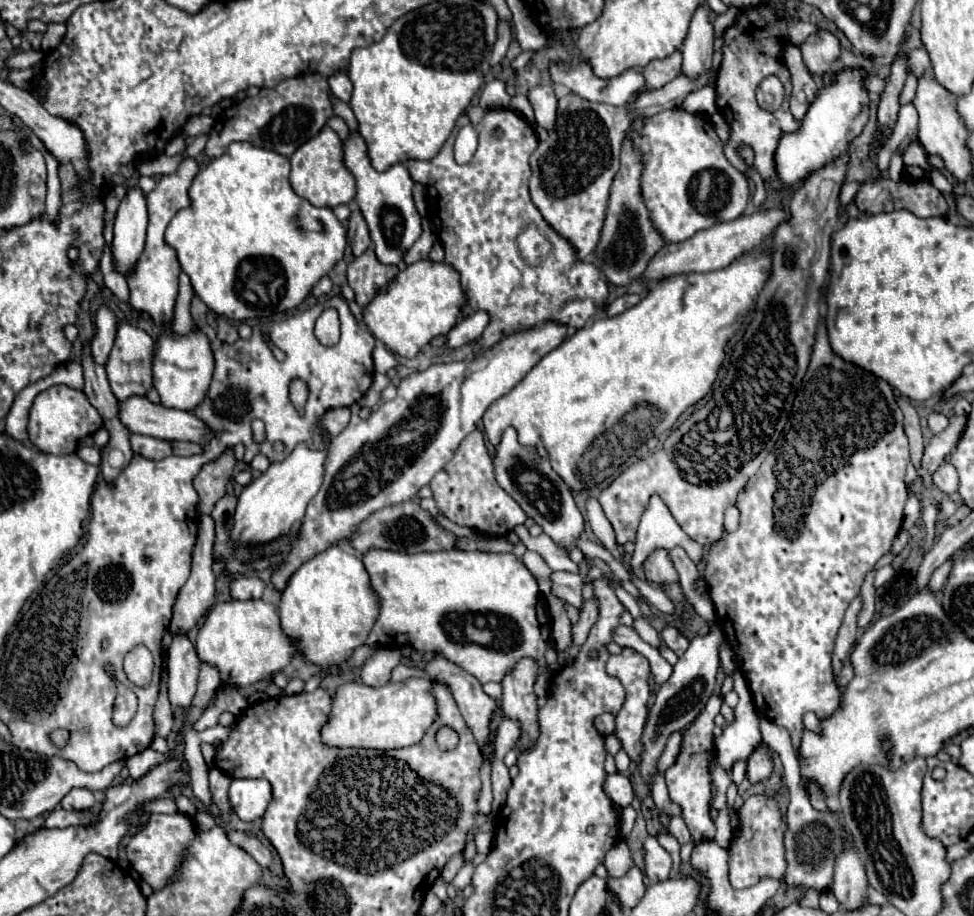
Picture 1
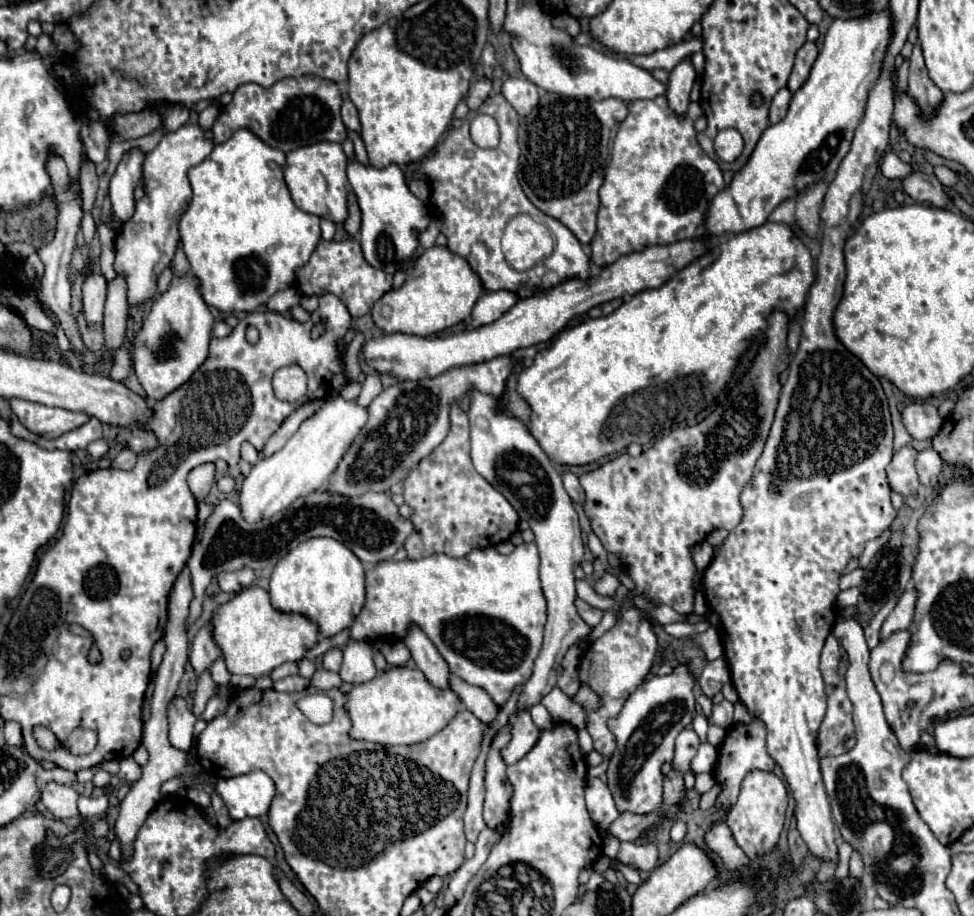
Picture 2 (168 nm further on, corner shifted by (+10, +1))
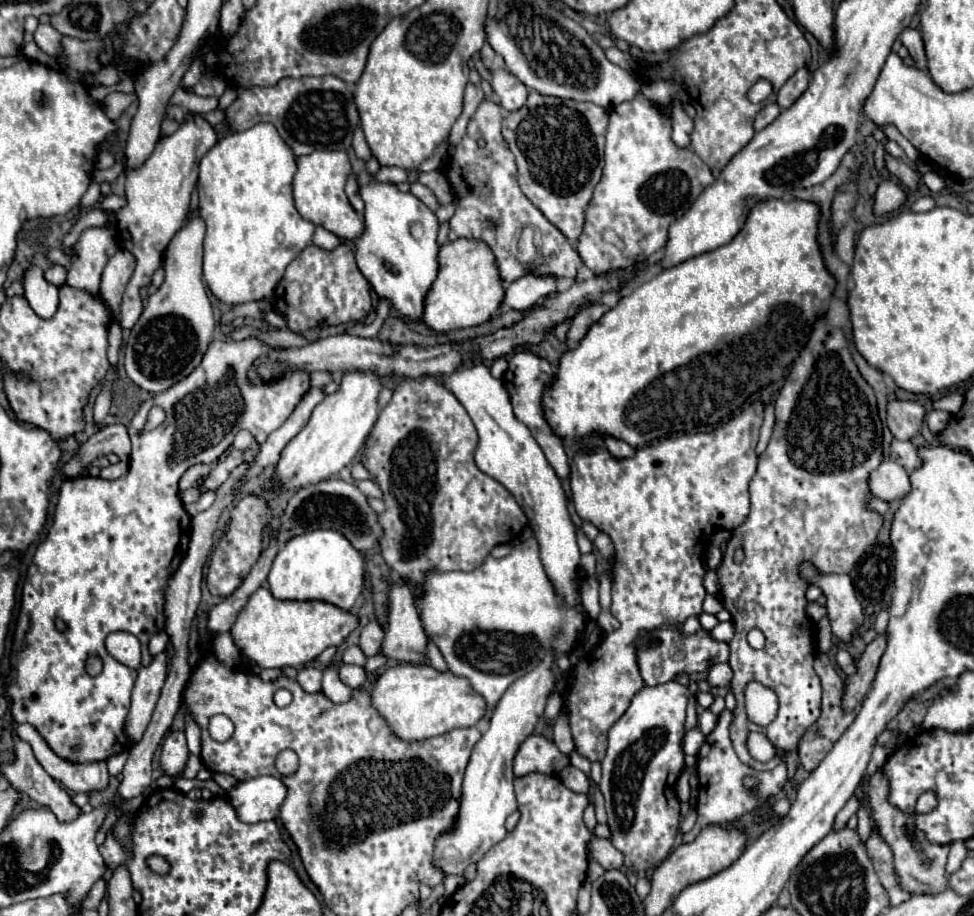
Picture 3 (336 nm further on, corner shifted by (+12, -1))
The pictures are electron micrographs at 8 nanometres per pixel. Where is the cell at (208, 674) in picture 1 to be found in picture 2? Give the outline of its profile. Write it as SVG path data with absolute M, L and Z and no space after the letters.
M207 624L205 628L201 628L193 640L191 646L191 654L189 654L189 662L195 670L195 674L203 674L207 670L211 670L213 662L221 656L221 650L215 646L215 642L211 640L211 624Z

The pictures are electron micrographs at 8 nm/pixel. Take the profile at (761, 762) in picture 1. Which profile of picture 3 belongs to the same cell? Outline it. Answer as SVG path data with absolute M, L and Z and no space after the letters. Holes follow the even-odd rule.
M723 710L717 718L717 724L713 728L713 732L705 738L699 754L697 754L697 774L699 774L699 794L697 794L697 822L693 826L693 830L689 834L683 836L683 842L691 842L695 840L695 836L709 824L725 824L725 822L733 822L737 818L741 818L743 814L755 810L757 806L761 806L767 798L781 794L785 782L787 782L787 766L777 766L769 772L757 772L749 766L745 766L735 750L733 744L729 740L729 722L731 722L733 714L731 710ZM745 776L753 776L757 780L755 788L745 788L743 778Z

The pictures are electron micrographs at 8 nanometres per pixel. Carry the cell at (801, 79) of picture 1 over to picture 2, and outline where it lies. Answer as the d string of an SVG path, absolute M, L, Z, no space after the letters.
M781 88L775 94L773 102L771 102L771 110L769 110L771 124L777 124L777 122L781 122L785 118L785 114L789 110L789 102L791 102L791 90L789 88Z

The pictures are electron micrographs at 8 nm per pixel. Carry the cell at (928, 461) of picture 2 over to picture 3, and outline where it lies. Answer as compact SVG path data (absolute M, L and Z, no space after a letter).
M893 440L891 442L891 458L895 458L895 462L899 462L907 472L913 472L915 468L921 466L921 460L917 456L917 448L913 442Z

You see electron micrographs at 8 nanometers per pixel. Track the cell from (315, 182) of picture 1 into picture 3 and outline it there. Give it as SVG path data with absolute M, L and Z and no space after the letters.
M317 150L309 156L297 158L297 174L293 178L293 196L295 196L295 206L297 206L299 214L305 220L313 222L315 226L321 226L321 228L333 232L341 240L355 240L365 230L363 220L353 210L353 206L349 204L345 190L343 190L349 174L351 174L351 164L349 164L349 158L345 152Z

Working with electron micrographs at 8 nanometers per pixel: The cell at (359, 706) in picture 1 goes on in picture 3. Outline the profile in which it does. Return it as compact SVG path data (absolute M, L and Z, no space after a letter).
M397 664L379 674L373 690L373 706L403 740L425 740L453 728L475 726L487 710L481 694L471 690L467 678L439 672L429 664Z

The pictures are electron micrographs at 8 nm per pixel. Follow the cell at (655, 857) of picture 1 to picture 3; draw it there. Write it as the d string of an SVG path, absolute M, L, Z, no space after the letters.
M593 836L589 840L589 844L587 844L587 852L589 852L589 858L599 862L605 870L621 868L623 866L623 854L605 838Z

